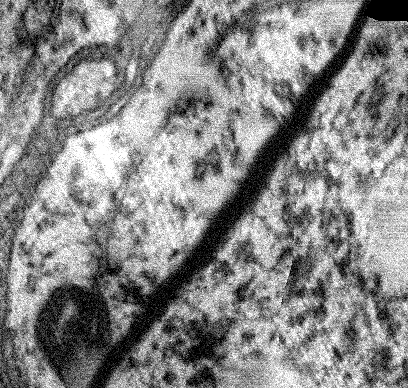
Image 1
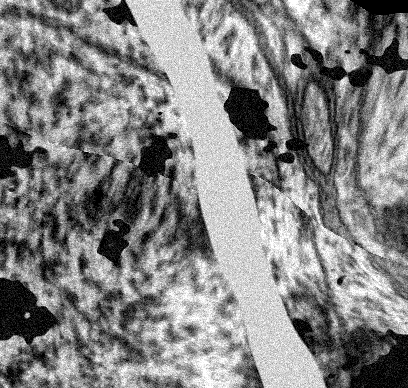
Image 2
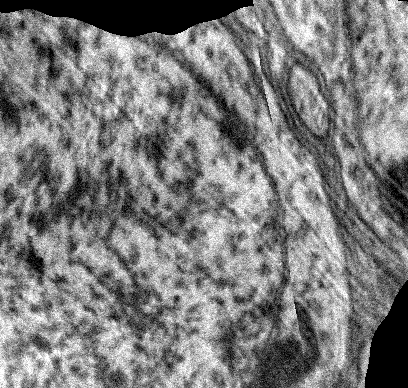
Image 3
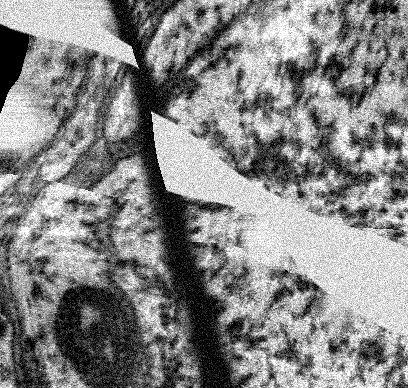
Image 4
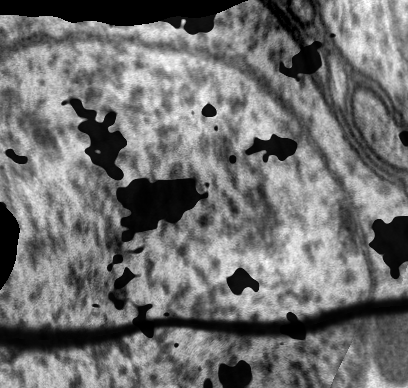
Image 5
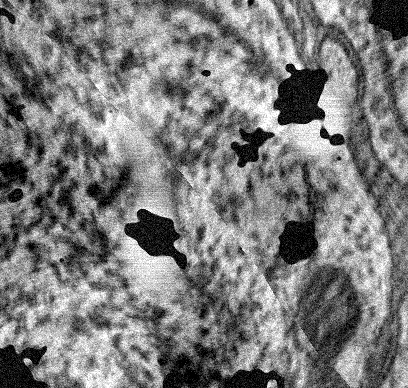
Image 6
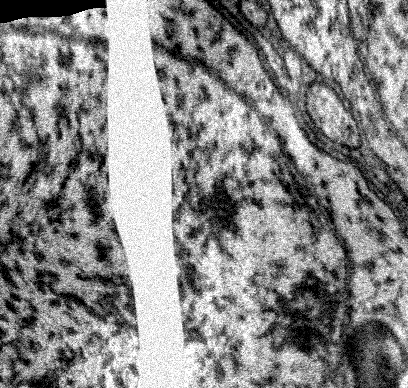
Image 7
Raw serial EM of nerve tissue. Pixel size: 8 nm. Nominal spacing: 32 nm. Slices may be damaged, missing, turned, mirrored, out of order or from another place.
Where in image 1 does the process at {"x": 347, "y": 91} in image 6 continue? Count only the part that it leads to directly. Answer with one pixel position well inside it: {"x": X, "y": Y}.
{"x": 92, "y": 81}

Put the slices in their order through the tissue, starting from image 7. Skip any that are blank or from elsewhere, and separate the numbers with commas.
7, 2, 5, 3, 6, 4, 1

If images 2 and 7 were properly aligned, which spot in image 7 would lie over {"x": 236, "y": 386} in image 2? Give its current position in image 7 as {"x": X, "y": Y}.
{"x": 273, "y": 346}

